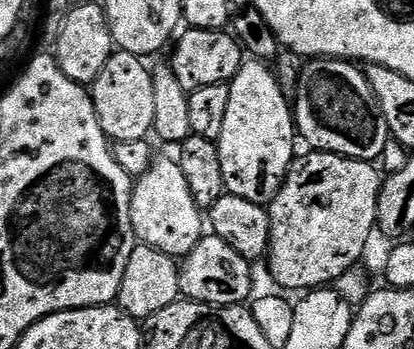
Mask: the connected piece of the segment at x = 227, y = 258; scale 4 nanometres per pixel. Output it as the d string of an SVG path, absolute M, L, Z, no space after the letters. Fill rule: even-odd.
M212 233L206 234L199 245L195 245L195 249L191 249L191 253L180 260L181 294L186 300L216 307L244 304L254 294L253 271L249 267L252 267L250 260L235 253L235 249L227 245L227 241Z

